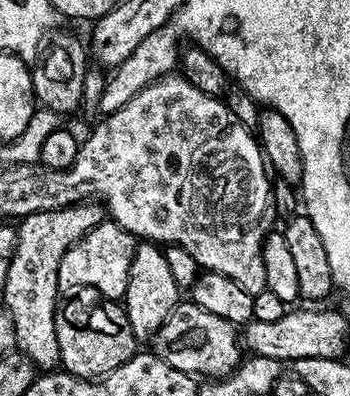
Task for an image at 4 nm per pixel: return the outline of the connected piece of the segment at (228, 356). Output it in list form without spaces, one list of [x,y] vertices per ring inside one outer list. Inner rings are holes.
[[[190,300],[180,301],[173,308],[165,324],[149,339],[149,346],[166,364],[204,378],[223,378],[233,373],[241,361],[241,334],[237,327],[229,320],[221,320],[221,316],[213,316],[213,312],[205,312],[205,308]]]

